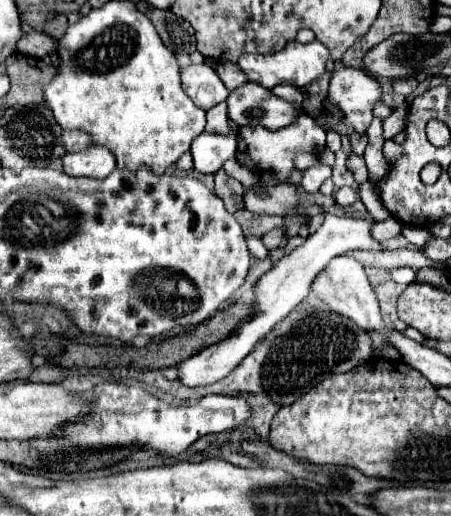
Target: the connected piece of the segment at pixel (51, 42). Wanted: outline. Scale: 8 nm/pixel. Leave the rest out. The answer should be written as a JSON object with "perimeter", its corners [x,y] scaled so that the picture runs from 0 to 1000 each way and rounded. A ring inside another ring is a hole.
{"perimeter":[[[60,58],[42,81],[38,81],[38,97],[60,105],[60,109],[78,109],[78,112],[91,112],[109,101],[118,101],[126,89],[126,78],[95,66],[95,62],[82,62],[82,58]]]}

